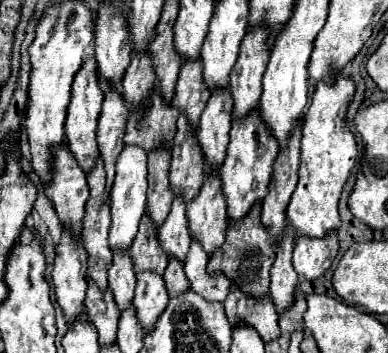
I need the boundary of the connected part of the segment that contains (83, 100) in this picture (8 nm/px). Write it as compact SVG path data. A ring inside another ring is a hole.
M87 56L83 60L81 70L75 74L73 90L71 90L71 104L67 108L67 120L65 120L65 136L71 152L77 158L77 164L89 172L89 168L95 166L97 160L97 120L103 104L103 88L101 82L97 80L97 60L93 56Z

